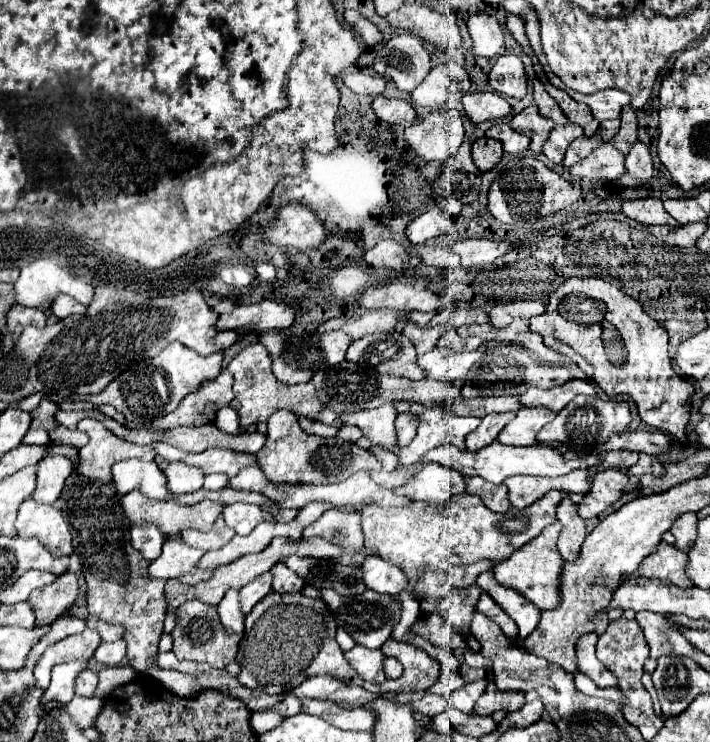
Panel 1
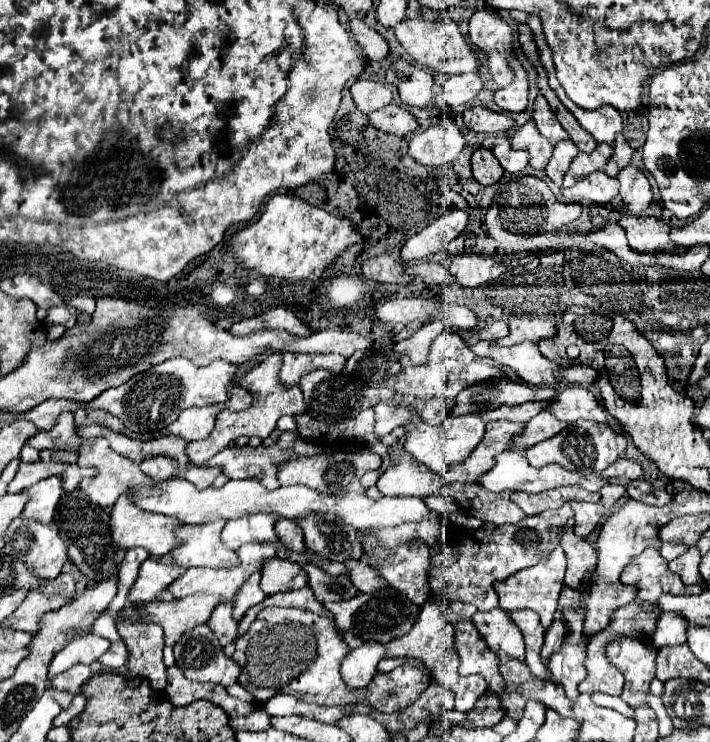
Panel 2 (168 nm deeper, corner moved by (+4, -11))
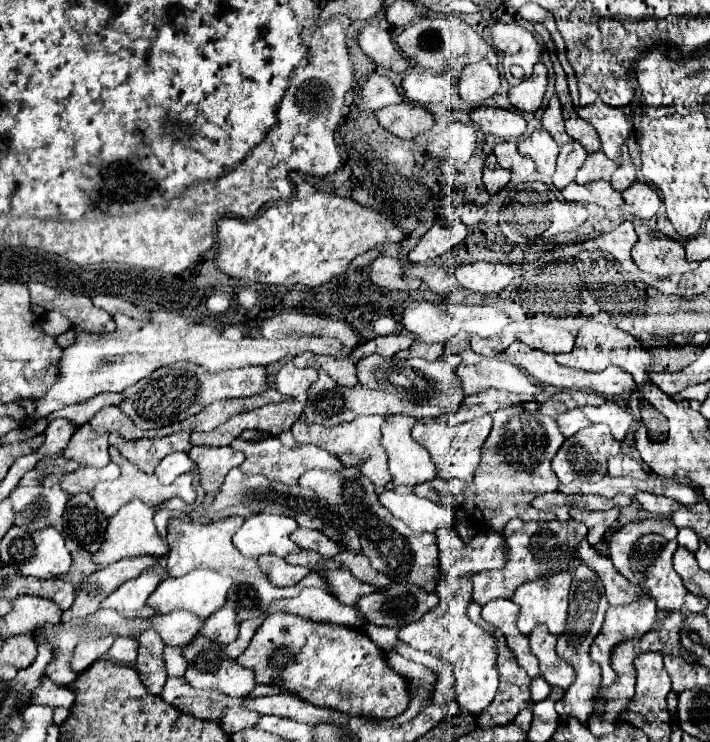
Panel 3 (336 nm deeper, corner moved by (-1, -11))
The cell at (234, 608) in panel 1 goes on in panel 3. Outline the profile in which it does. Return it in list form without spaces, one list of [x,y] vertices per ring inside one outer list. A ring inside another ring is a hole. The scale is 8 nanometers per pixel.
[[[221,607],[215,611],[211,617],[207,617],[201,635],[207,635],[211,641],[217,641],[221,645],[229,645],[237,637],[237,621],[235,621],[235,611],[231,607]]]

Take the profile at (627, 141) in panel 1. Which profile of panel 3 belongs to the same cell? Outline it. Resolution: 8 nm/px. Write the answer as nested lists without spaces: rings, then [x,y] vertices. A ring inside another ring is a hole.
[[[623,145],[621,148],[621,163],[612,175],[610,183],[616,191],[621,192],[635,180],[636,168],[631,161],[627,146]]]

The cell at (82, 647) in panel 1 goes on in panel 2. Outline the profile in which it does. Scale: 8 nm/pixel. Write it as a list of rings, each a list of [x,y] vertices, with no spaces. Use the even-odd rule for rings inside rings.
[[[78,635],[74,637],[60,653],[56,653],[56,657],[50,663],[50,679],[66,669],[70,669],[76,663],[84,663],[90,665],[94,663],[102,653],[106,653],[106,649],[110,647],[110,641],[98,635]]]

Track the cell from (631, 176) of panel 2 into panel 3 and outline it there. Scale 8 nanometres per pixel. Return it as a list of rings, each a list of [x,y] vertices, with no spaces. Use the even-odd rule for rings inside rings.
[[[645,181],[631,183],[621,195],[625,199],[625,211],[637,219],[651,219],[659,211],[661,199],[657,191]]]

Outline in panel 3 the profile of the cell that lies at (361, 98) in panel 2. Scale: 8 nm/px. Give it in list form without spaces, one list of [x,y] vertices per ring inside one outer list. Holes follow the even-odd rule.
[[[371,75],[367,83],[361,87],[361,97],[363,97],[363,105],[371,111],[379,111],[387,105],[403,101],[397,87],[383,75]]]

